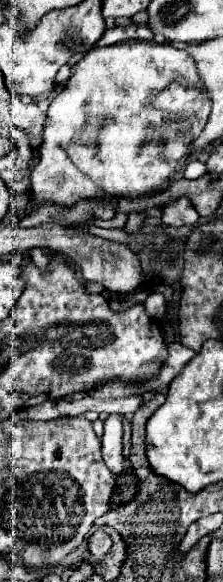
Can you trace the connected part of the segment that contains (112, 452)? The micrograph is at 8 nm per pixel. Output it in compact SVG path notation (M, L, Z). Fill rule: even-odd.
M113 414L105 422L105 434L101 438L103 446L103 458L107 468L113 474L123 474L125 470L131 468L129 460L123 456L123 446L121 446L121 416Z

